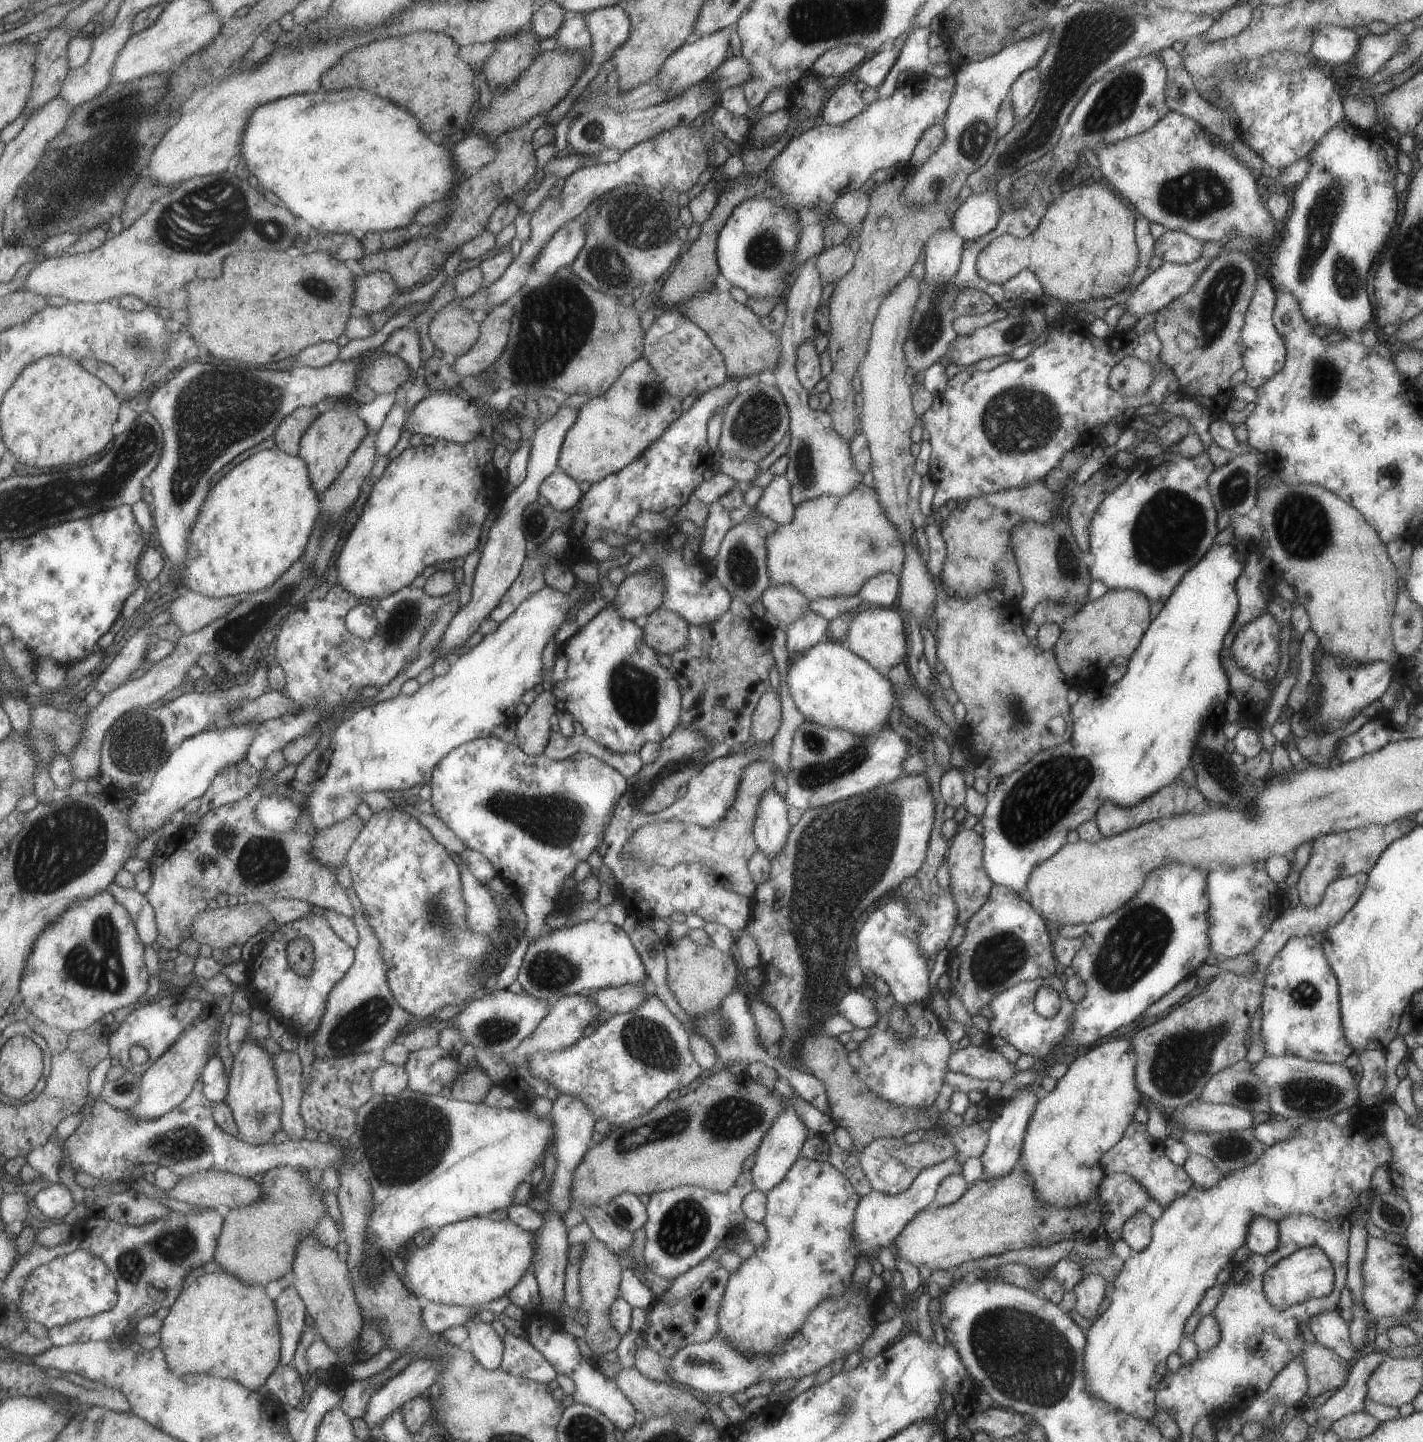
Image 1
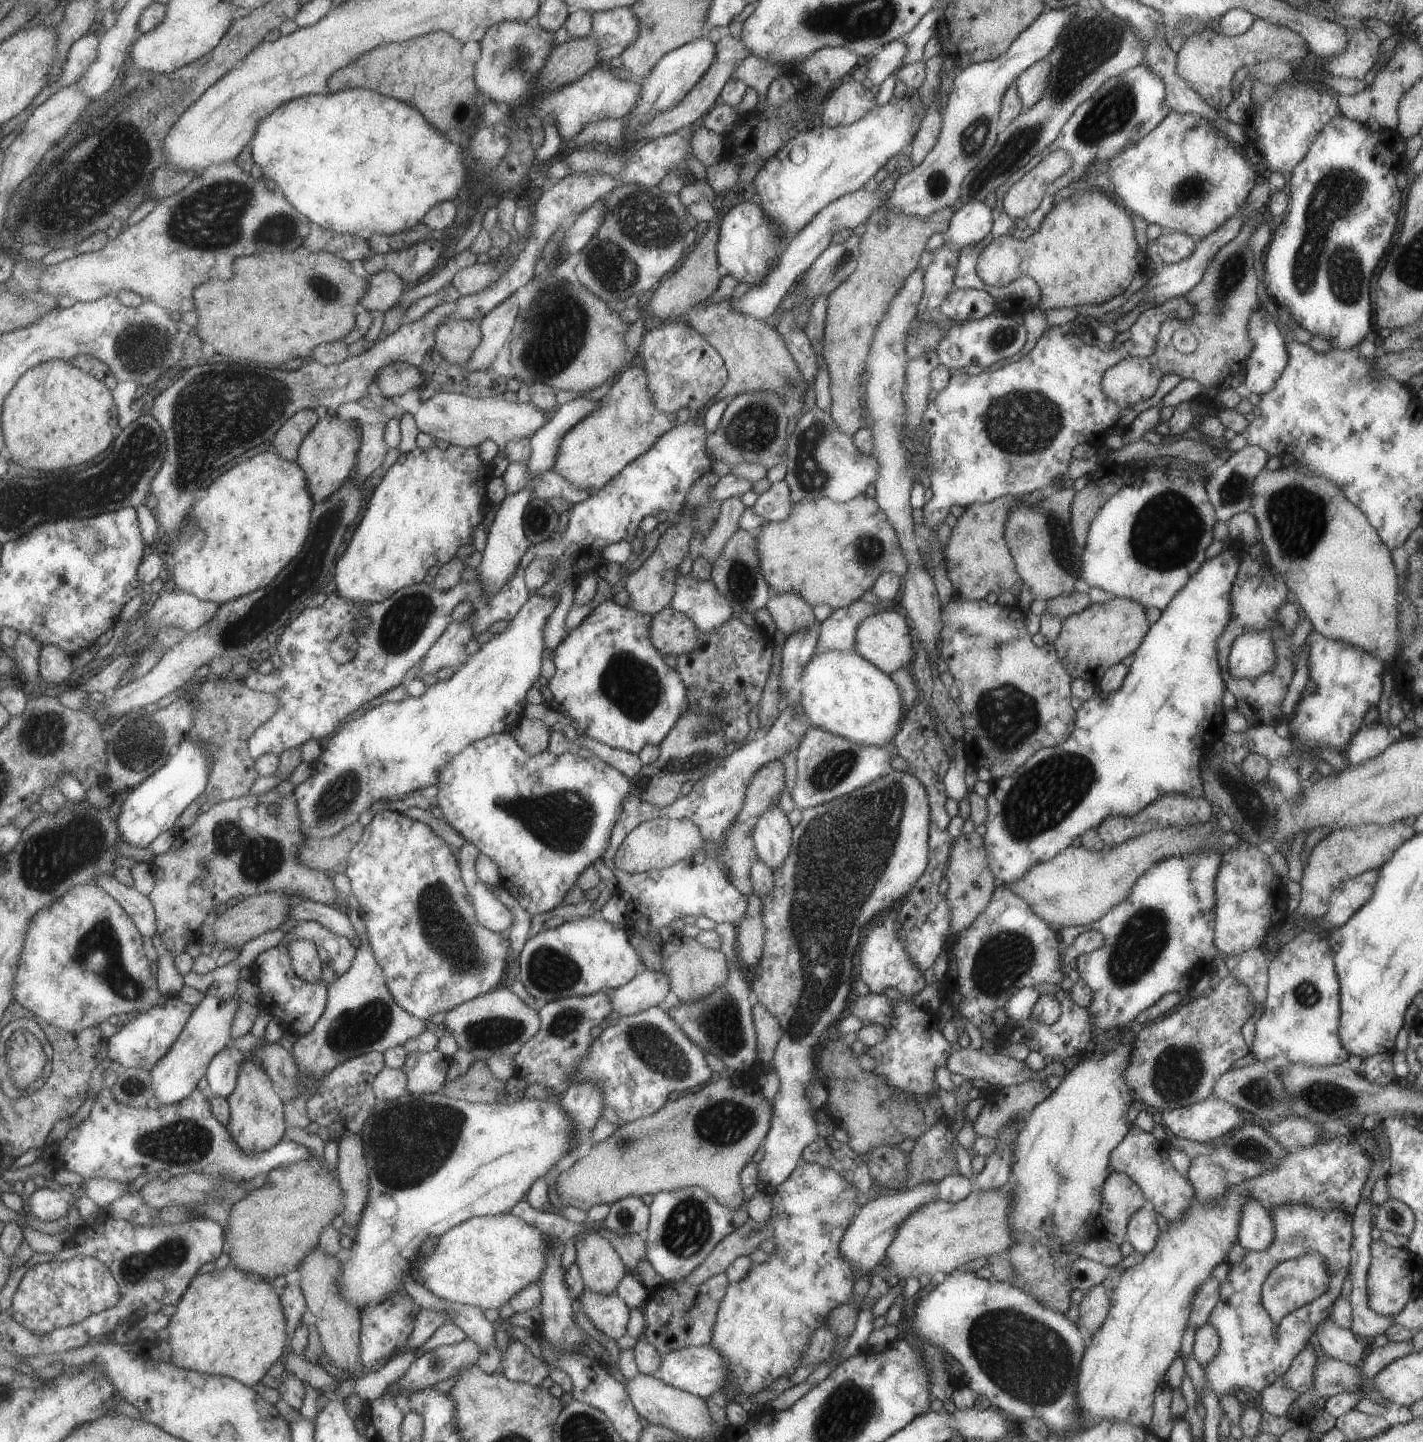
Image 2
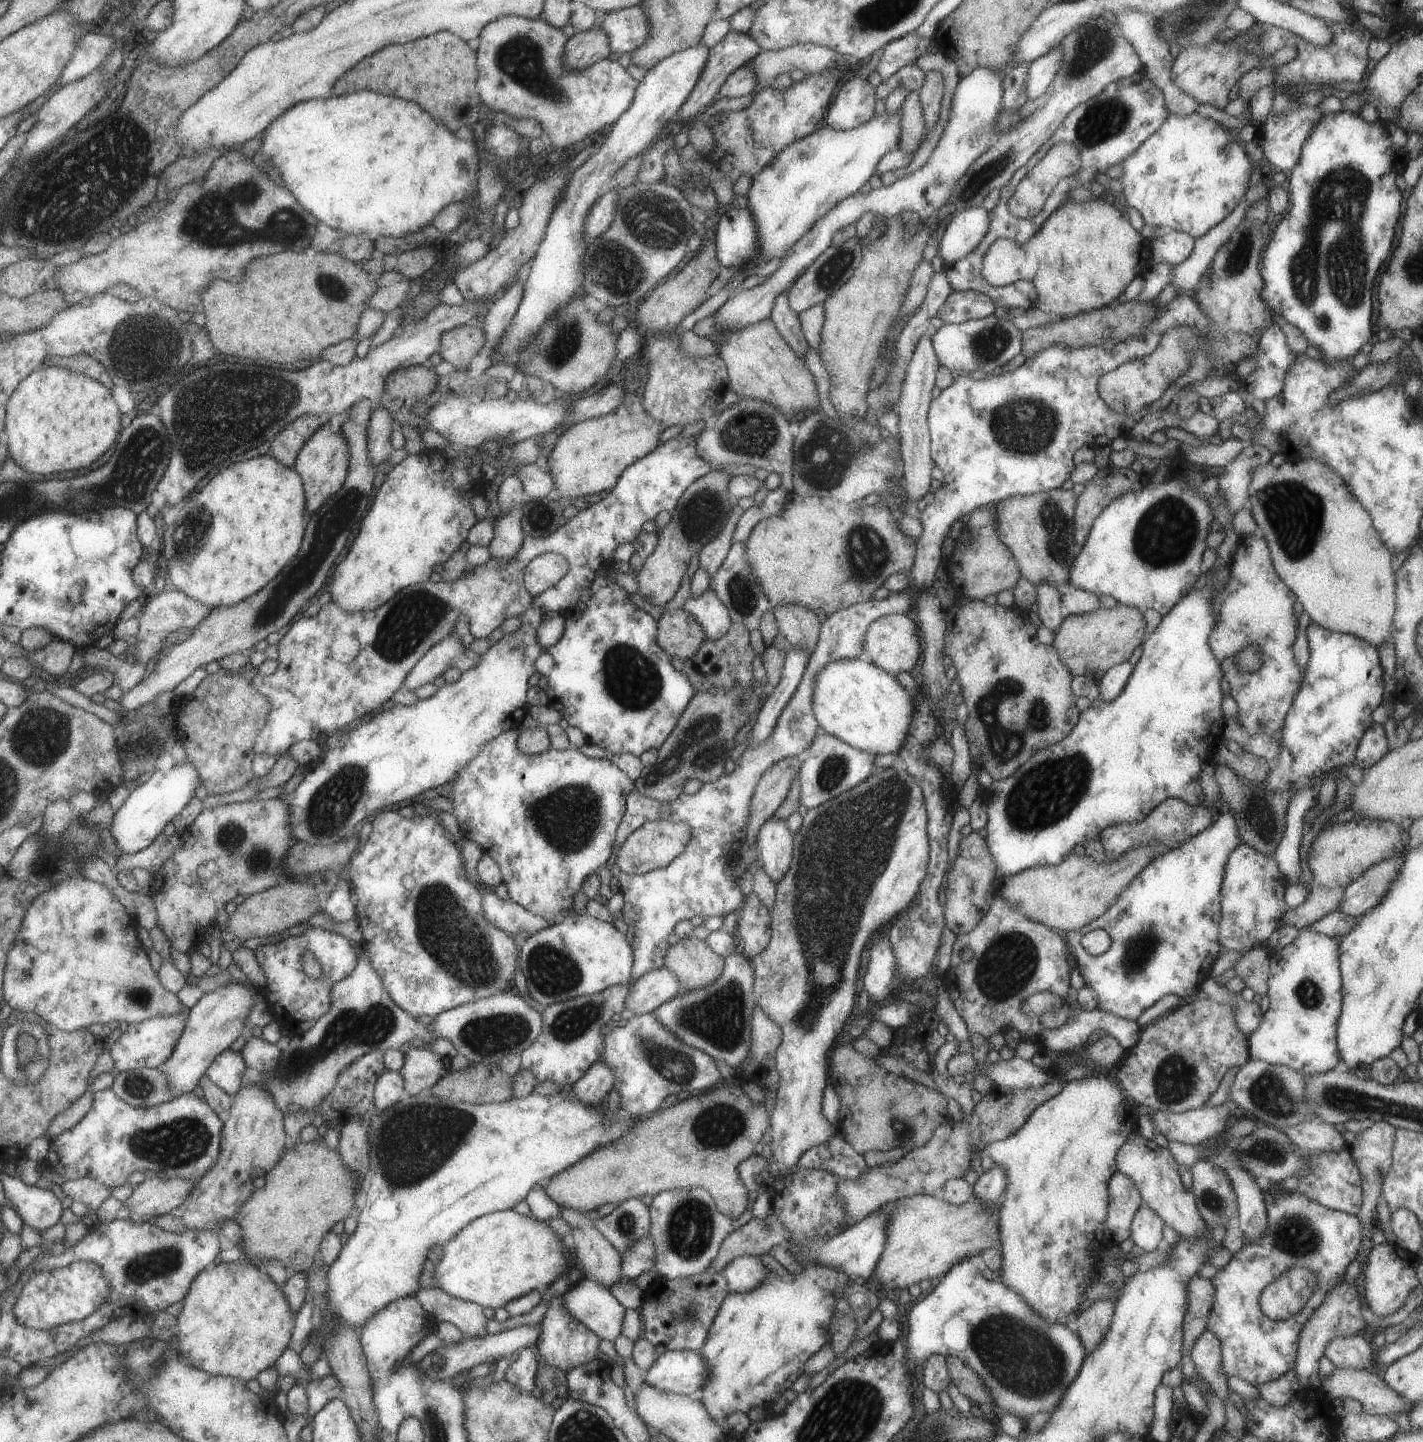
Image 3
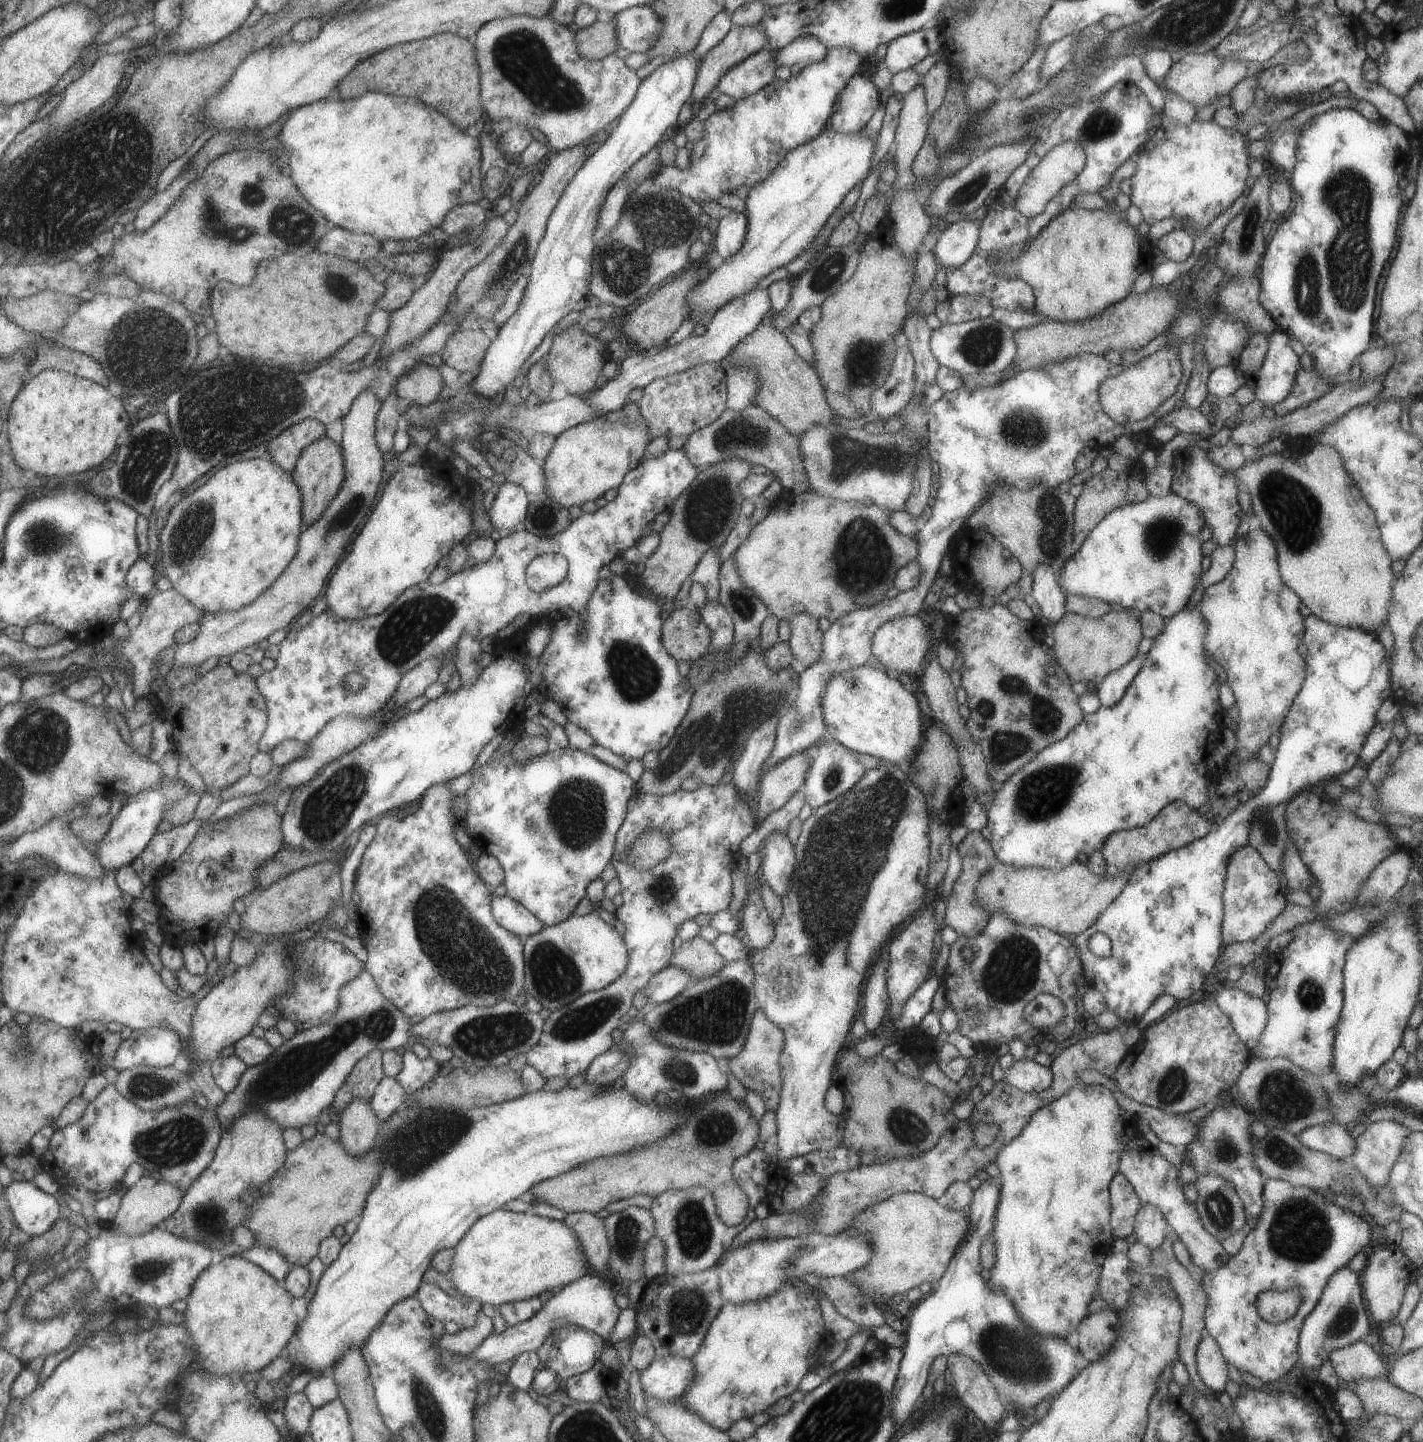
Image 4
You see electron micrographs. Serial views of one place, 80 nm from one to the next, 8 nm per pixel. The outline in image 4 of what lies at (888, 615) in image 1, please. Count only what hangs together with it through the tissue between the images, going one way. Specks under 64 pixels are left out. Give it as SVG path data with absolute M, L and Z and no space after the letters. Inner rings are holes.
M920 615L894 618L880 625L874 632L871 652L886 670L911 674L923 668L923 658L932 645L932 632L928 622Z

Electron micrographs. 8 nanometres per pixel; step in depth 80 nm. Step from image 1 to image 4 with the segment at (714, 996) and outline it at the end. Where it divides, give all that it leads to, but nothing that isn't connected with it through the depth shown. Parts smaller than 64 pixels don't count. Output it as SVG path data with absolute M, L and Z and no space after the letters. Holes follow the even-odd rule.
M695 935L683 941L679 949L672 951L669 965L686 970L695 981L715 974L725 963L710 942Z

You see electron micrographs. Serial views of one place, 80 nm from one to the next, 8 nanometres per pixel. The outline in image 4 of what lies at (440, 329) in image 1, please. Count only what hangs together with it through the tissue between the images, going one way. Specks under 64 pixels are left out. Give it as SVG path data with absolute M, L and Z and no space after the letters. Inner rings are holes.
M479 327L455 330L442 348L442 362L463 374L471 372L480 366L489 343L489 339Z

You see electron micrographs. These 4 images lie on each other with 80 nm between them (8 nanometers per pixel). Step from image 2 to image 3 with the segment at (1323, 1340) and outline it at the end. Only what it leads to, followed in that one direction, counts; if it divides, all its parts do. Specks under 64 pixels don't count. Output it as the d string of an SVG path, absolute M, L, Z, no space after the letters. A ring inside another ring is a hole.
M1364 1334L1330 1340L1325 1345L1324 1356L1334 1364L1336 1369L1374 1370L1371 1340Z

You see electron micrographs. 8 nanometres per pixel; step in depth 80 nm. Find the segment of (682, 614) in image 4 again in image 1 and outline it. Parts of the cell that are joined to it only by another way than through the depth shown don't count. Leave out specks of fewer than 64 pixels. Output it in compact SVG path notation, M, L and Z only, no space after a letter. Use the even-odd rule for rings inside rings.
M663 605L649 613L643 640L658 654L673 654L686 645L690 624Z

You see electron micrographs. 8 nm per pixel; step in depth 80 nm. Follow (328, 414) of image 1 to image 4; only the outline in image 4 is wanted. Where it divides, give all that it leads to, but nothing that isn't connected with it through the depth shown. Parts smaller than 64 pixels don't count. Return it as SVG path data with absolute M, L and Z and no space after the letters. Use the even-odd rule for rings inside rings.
M326 436L309 443L298 456L290 475L300 490L301 524L302 528L307 528L321 516L329 501L341 488L344 479L344 460L339 445Z

